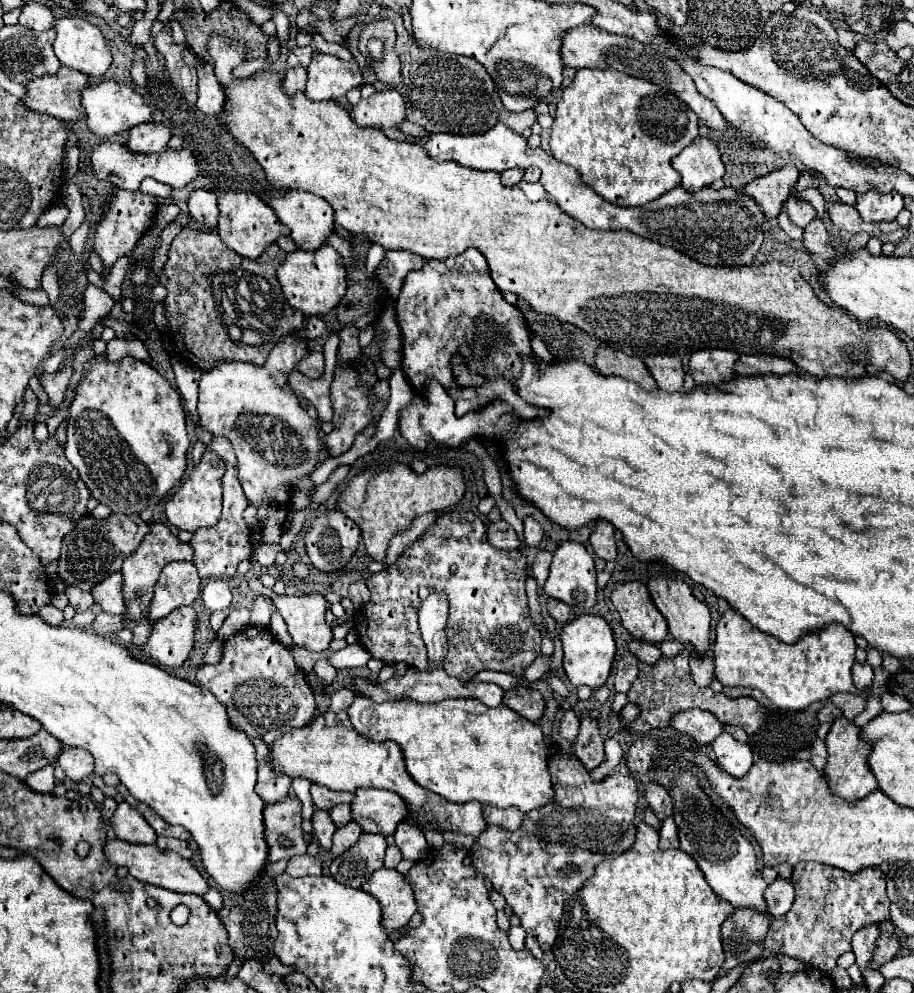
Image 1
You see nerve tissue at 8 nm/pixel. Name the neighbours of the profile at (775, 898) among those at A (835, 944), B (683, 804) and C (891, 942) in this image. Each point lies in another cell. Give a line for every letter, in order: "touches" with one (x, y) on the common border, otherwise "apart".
A: touches (789, 908)
B: touches (765, 900)
C: apart

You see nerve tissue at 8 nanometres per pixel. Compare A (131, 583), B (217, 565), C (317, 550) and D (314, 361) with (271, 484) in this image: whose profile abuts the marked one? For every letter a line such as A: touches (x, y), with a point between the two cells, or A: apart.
A: apart
B: touches (236, 465)
C: apart
D: touches (300, 361)

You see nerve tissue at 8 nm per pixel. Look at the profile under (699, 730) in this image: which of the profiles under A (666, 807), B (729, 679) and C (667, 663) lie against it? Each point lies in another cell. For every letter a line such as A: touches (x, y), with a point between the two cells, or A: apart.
A: apart
B: apart
C: touches (704, 710)

